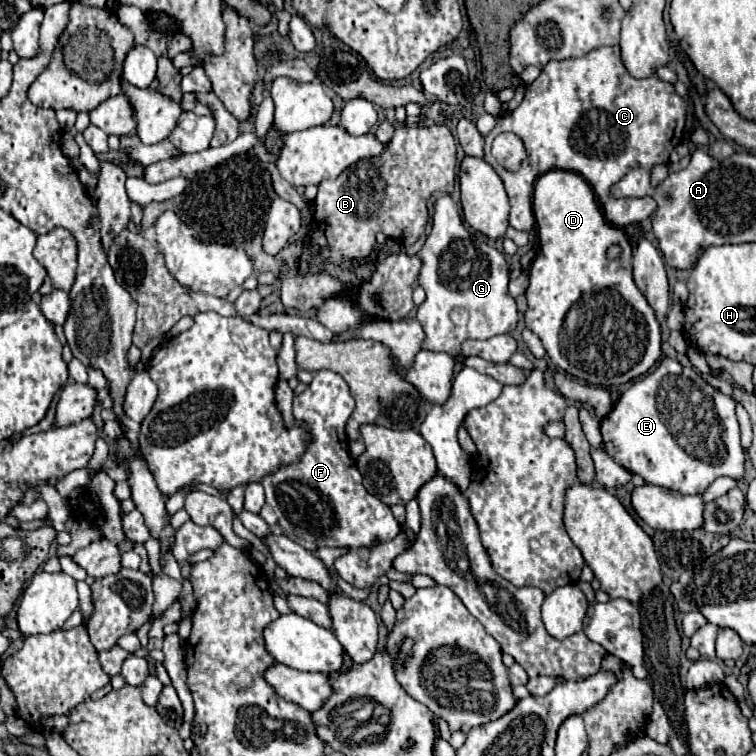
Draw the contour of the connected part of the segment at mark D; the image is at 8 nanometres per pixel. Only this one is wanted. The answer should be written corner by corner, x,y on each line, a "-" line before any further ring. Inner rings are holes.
554,169
538,179
534,191
534,215
538,223
540,251
530,267
526,327
540,337
554,365
590,385
614,387
644,375
660,357
662,333
654,309
632,279
632,249
624,233
604,219
592,187
572,171
-
612,245
622,247
620,259
606,257
606,251

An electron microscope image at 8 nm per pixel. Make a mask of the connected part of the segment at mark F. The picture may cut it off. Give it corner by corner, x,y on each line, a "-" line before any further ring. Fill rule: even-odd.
332,371
314,373
314,379
308,385
308,389
294,397
294,417
306,421
306,425
314,433
314,441
308,445
308,451
302,455
298,463
278,469
276,473
262,479
262,485
266,489
266,503
260,511
260,517
268,523
272,533
280,533
308,551
316,551
320,547
346,547
346,549
372,547
378,541
392,541
400,533
400,525
394,519
390,507
384,505
380,499
372,497
364,489
362,475
348,453
346,423
352,411
354,411
354,399
350,395
346,381

